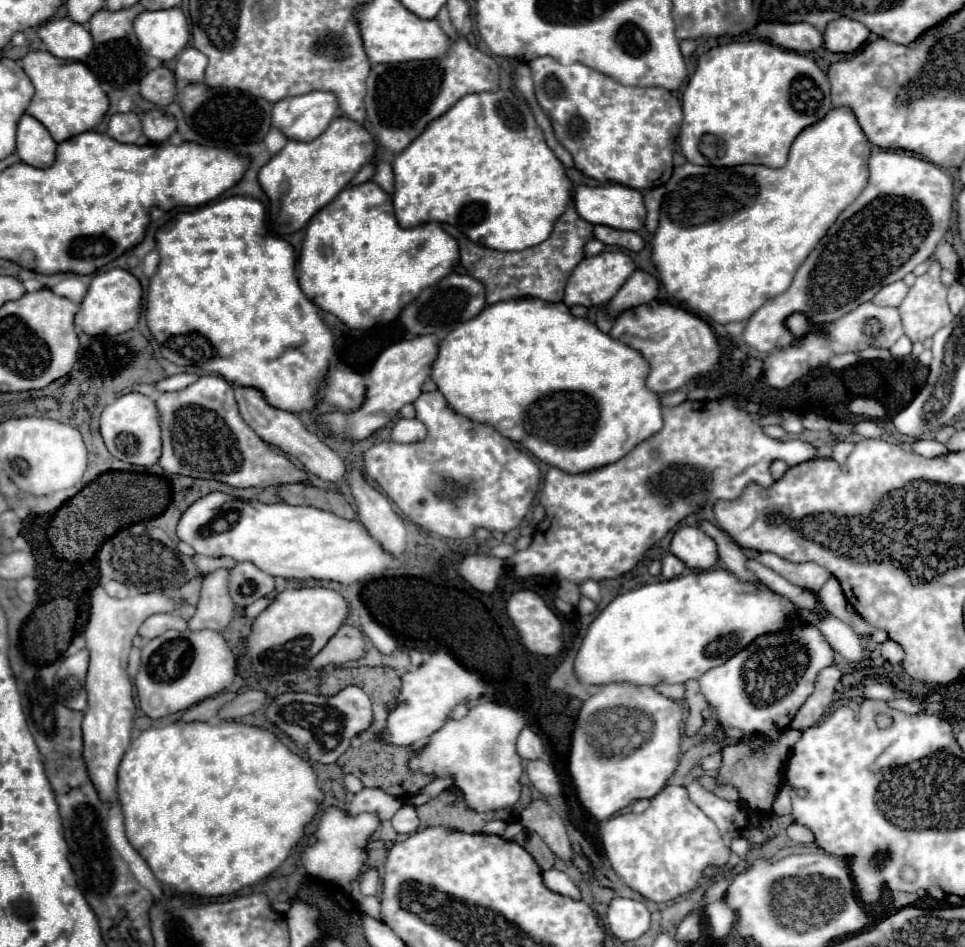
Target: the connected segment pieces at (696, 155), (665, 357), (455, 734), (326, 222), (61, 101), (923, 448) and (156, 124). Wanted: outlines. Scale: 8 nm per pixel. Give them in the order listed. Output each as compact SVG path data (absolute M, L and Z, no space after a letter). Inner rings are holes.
M732 40L705 52L697 70L683 92L683 124L679 146L691 164L703 166L737 166L737 164L765 164L781 168L787 162L789 148L801 128L815 124L831 108L829 80L825 72L805 54L783 50L765 40Z
M651 300L615 316L611 336L625 340L631 348L639 350L651 364L647 388L657 394L667 394L683 388L689 380L713 372L721 358L721 348L711 326L697 314L671 306L667 302Z
M483 700L473 706L463 720L447 720L445 726L425 742L425 748L409 760L409 768L435 774L437 778L451 776L453 786L465 792L469 808L477 808L477 812L509 808L519 800L521 790L519 778L523 766L515 752L515 742L525 726L527 718L523 710L495 700Z
M367 180L363 184L343 188L331 204L311 218L301 248L297 278L305 296L309 296L309 300L313 300L321 310L335 314L353 330L369 330L375 324L393 322L423 288L429 288L451 274L455 264L459 264L457 240L449 236L439 222L427 222L417 228L401 228L395 218L391 196L373 180ZM323 246L329 246L331 254L323 254Z
M47 50L29 52L21 60L23 70L35 86L35 96L27 108L27 114L37 118L53 136L55 142L63 142L69 136L93 130L109 108L109 98L101 90L99 80L83 62L69 62L55 58Z
M919 438L919 440L915 440L915 442L911 444L911 450L913 450L915 454L923 454L923 456L941 456L941 454L949 452L949 450L945 448L945 444L935 442L935 440L931 440L931 438Z
M151 110L143 116L143 134L153 142L153 144L161 144L165 142L173 130L175 130L177 122L173 116L165 114L163 110Z

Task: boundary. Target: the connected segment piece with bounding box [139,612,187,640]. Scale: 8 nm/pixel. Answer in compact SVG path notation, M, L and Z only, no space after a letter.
M153 614L149 616L141 628L139 628L139 634L143 638L157 638L161 634L165 634L167 630L173 630L173 628L187 628L187 620L181 618L179 614Z

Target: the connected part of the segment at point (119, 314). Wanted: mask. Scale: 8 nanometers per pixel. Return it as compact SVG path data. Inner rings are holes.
M113 268L105 272L97 272L91 280L91 286L81 302L79 312L75 314L75 326L79 332L97 336L97 334L121 334L131 330L139 322L141 314L141 282L123 268Z

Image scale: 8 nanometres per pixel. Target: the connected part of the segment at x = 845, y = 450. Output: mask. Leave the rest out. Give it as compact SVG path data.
M841 440L841 442L837 442L837 444L833 446L833 458L835 458L839 464L843 464L843 462L847 460L847 456L851 454L853 446L855 446L853 440Z

